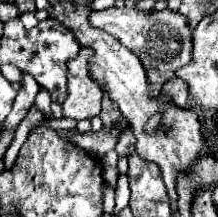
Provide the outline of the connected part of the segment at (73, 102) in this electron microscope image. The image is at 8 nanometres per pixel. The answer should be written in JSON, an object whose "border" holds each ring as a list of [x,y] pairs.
{"border":[[[82,47],[76,59],[68,63],[68,97],[62,103],[64,117],[70,119],[92,119],[100,113],[102,89],[90,77],[88,63],[94,55],[94,49]]]}

